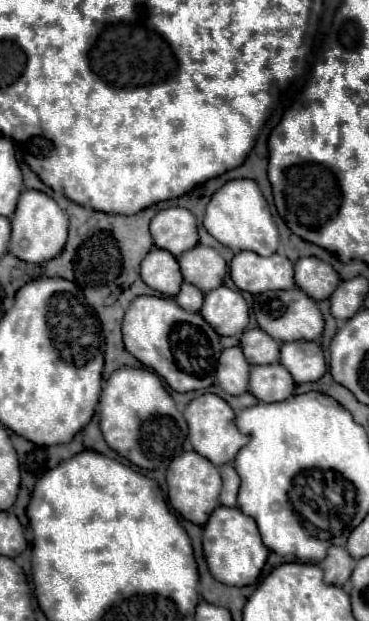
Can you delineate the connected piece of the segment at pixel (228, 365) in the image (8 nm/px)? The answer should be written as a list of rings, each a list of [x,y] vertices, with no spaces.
[[[239,347],[223,349],[217,365],[217,383],[229,395],[243,395],[249,383],[249,363]]]

